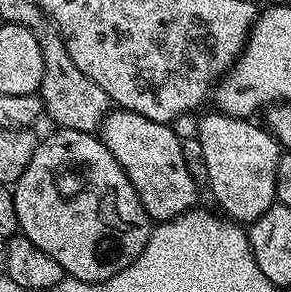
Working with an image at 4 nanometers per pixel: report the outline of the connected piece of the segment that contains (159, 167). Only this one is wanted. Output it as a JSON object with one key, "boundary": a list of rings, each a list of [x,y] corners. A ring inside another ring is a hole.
{"boundary":[[[115,108],[102,121],[100,136],[108,151],[112,151],[116,163],[120,163],[124,175],[128,175],[151,222],[171,221],[199,204],[198,185],[182,150],[183,138],[176,136],[170,125],[144,119],[144,115],[127,109]]]}

